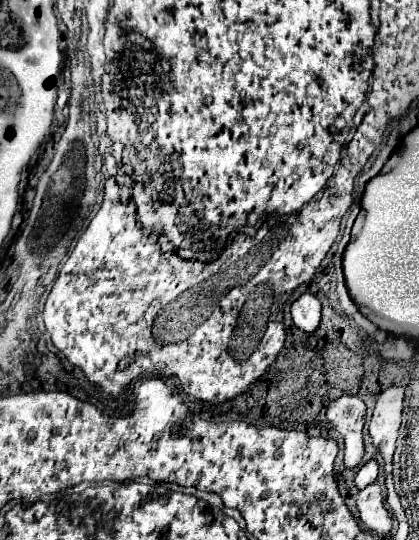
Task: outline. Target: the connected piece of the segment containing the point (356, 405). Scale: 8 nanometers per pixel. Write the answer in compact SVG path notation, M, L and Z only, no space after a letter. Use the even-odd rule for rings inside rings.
M342 396L332 400L326 410L328 422L332 422L344 436L344 464L356 468L364 456L362 430L366 422L366 404L358 396Z

